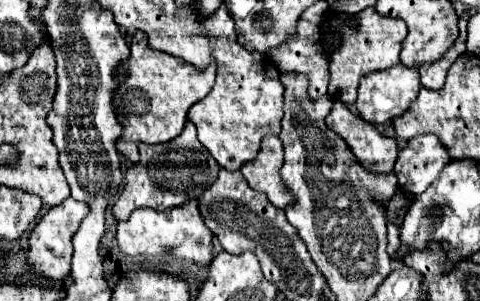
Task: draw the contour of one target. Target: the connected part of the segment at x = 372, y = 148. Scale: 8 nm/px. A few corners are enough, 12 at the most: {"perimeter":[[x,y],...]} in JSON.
{"perimeter":[[333,101],[327,127],[373,173],[391,173],[399,145]]}

